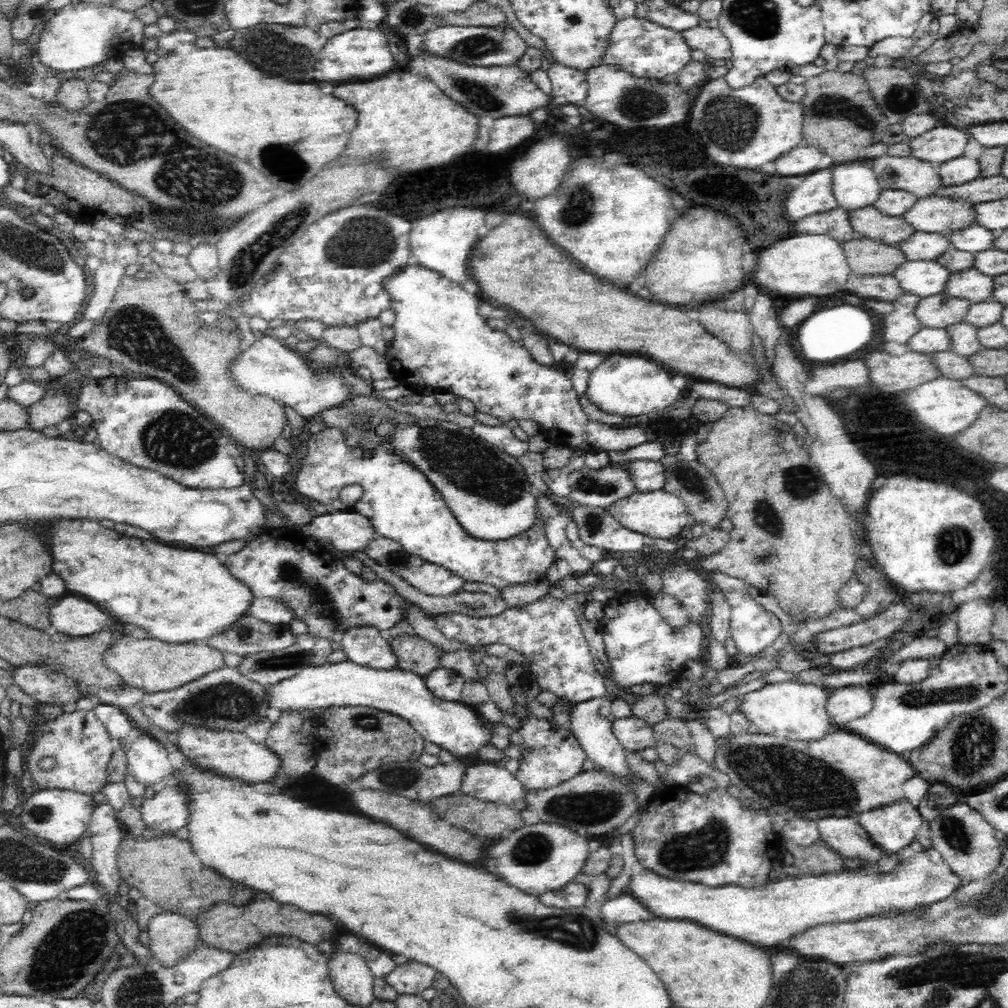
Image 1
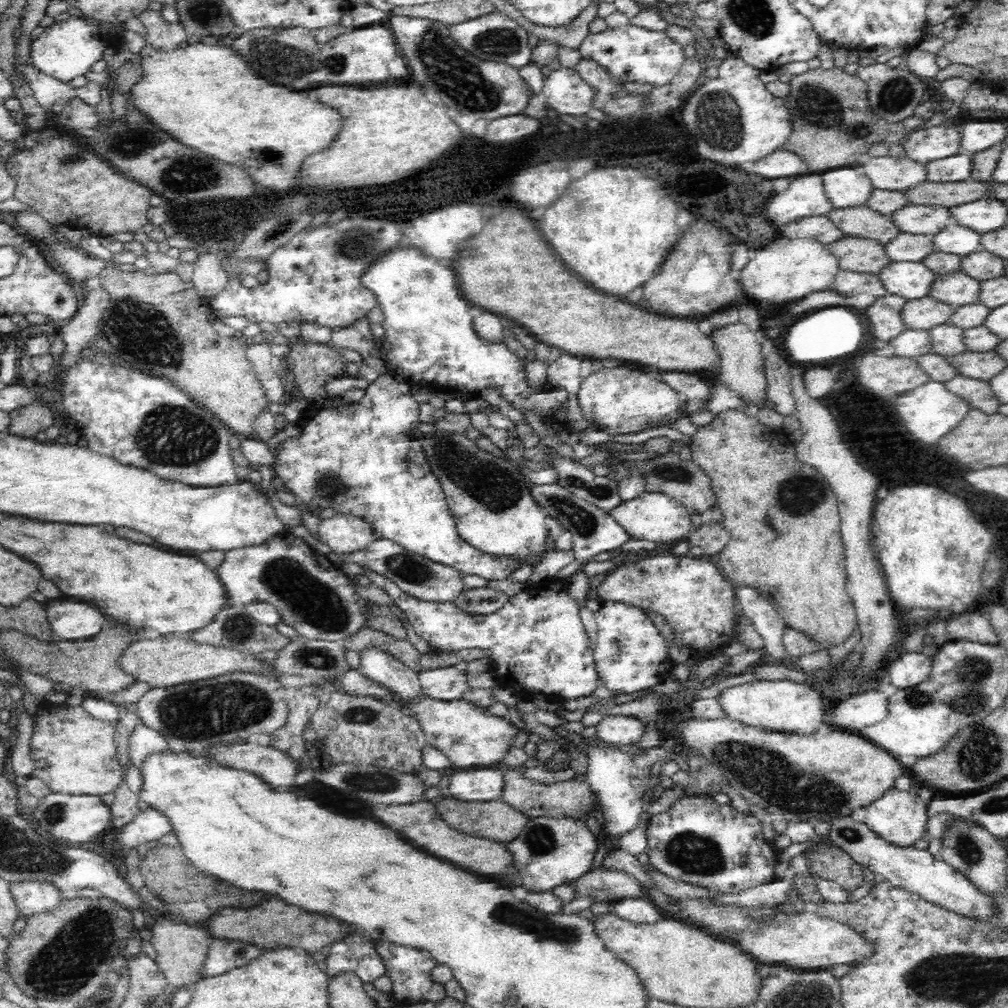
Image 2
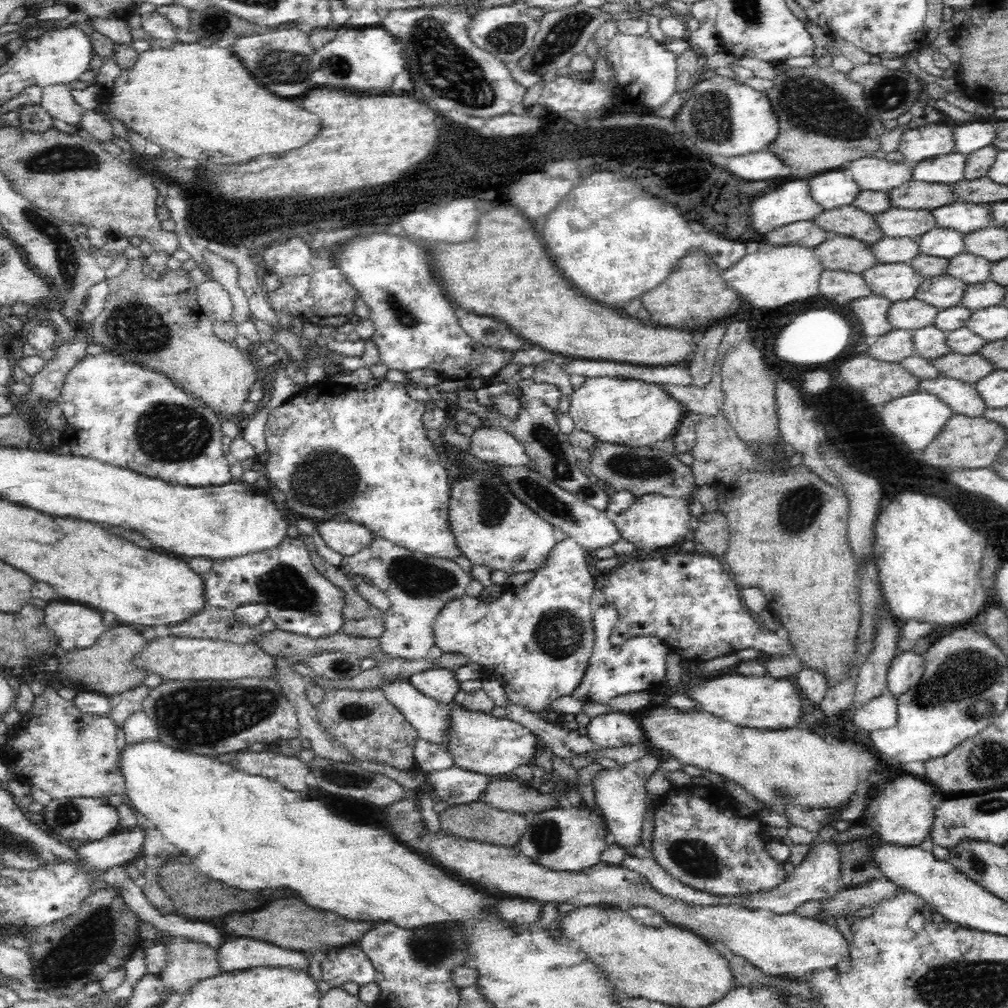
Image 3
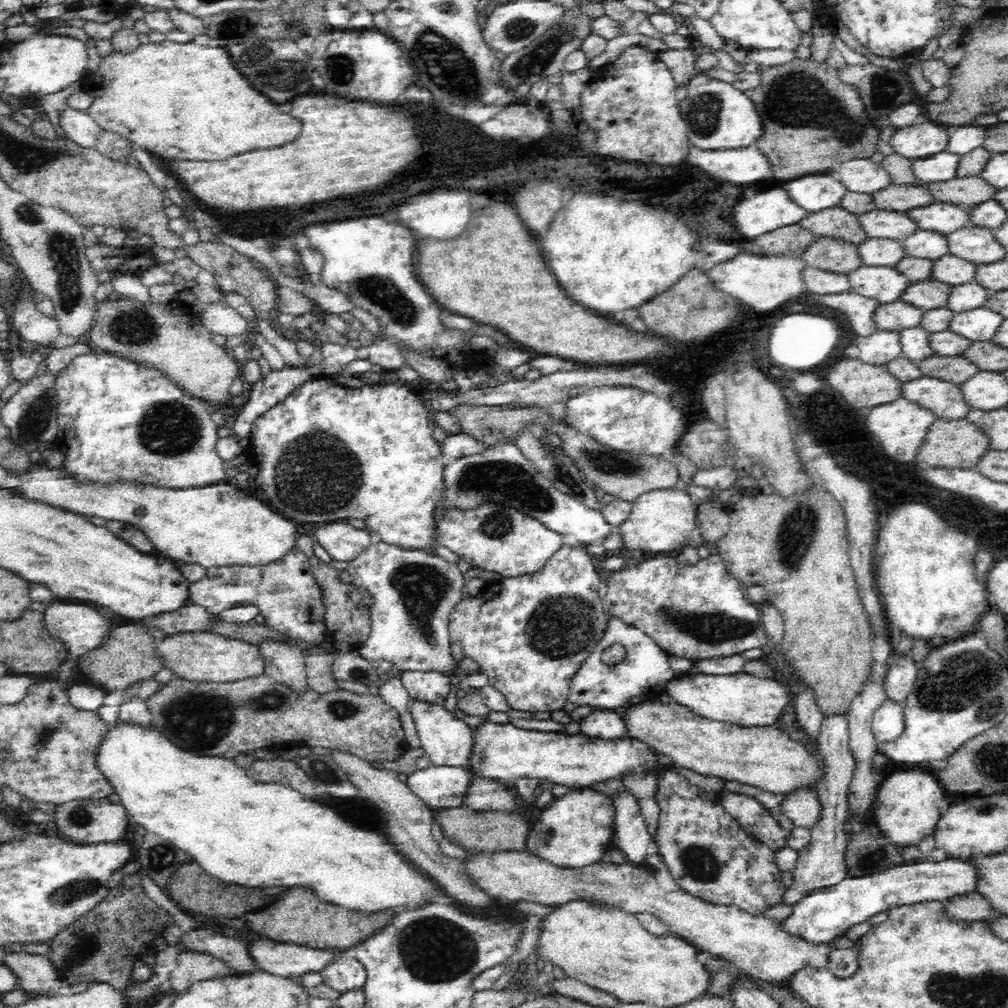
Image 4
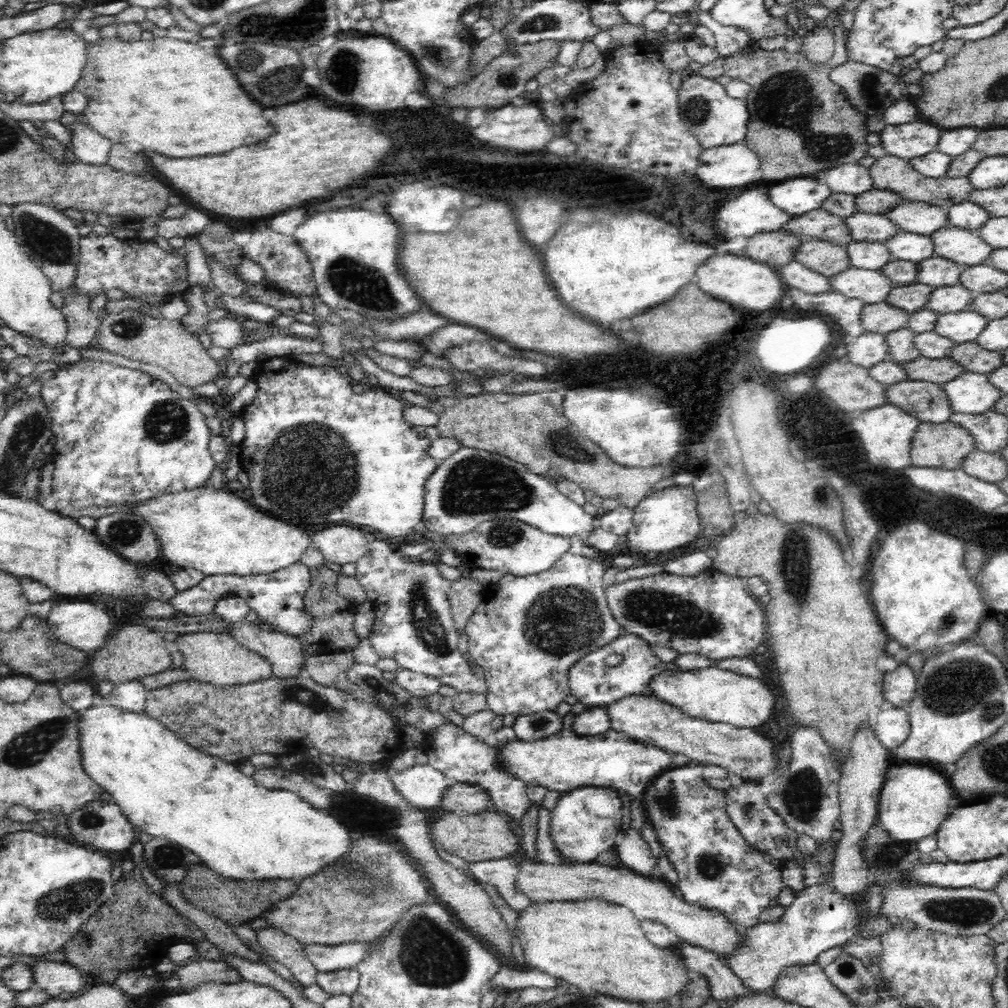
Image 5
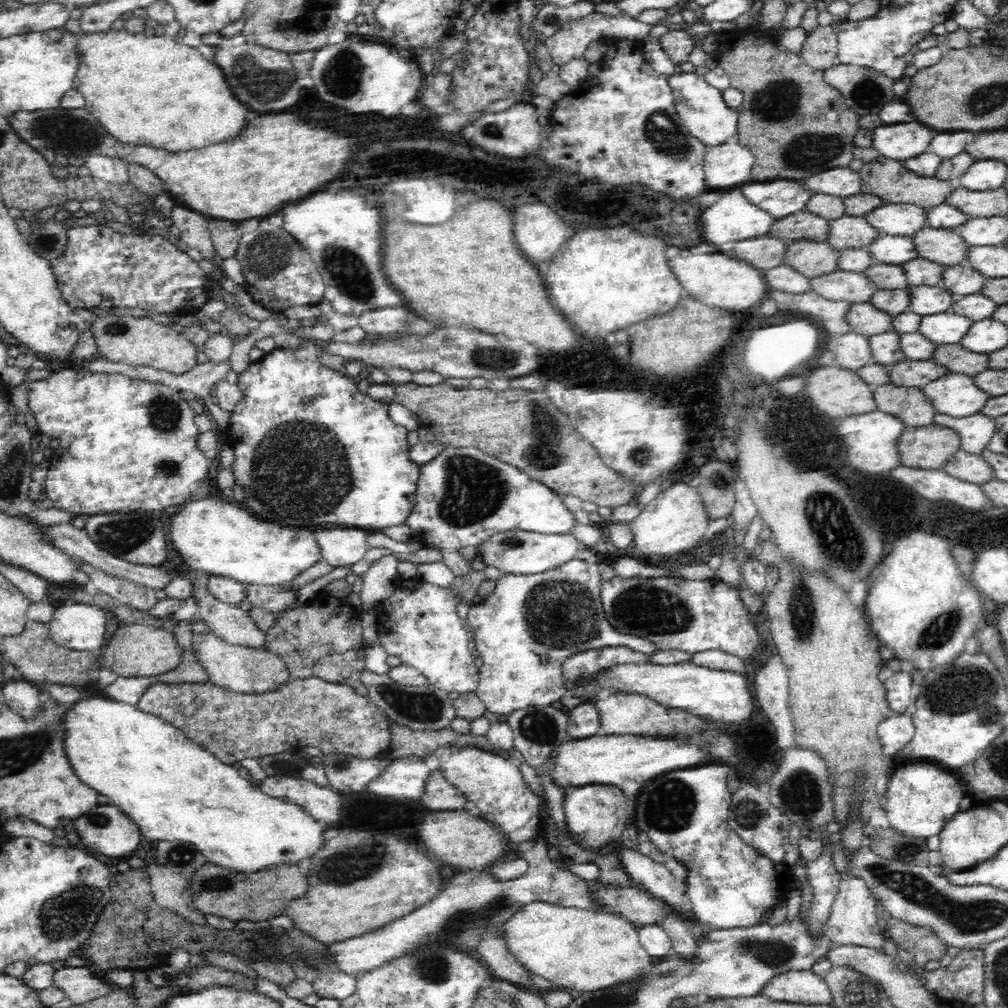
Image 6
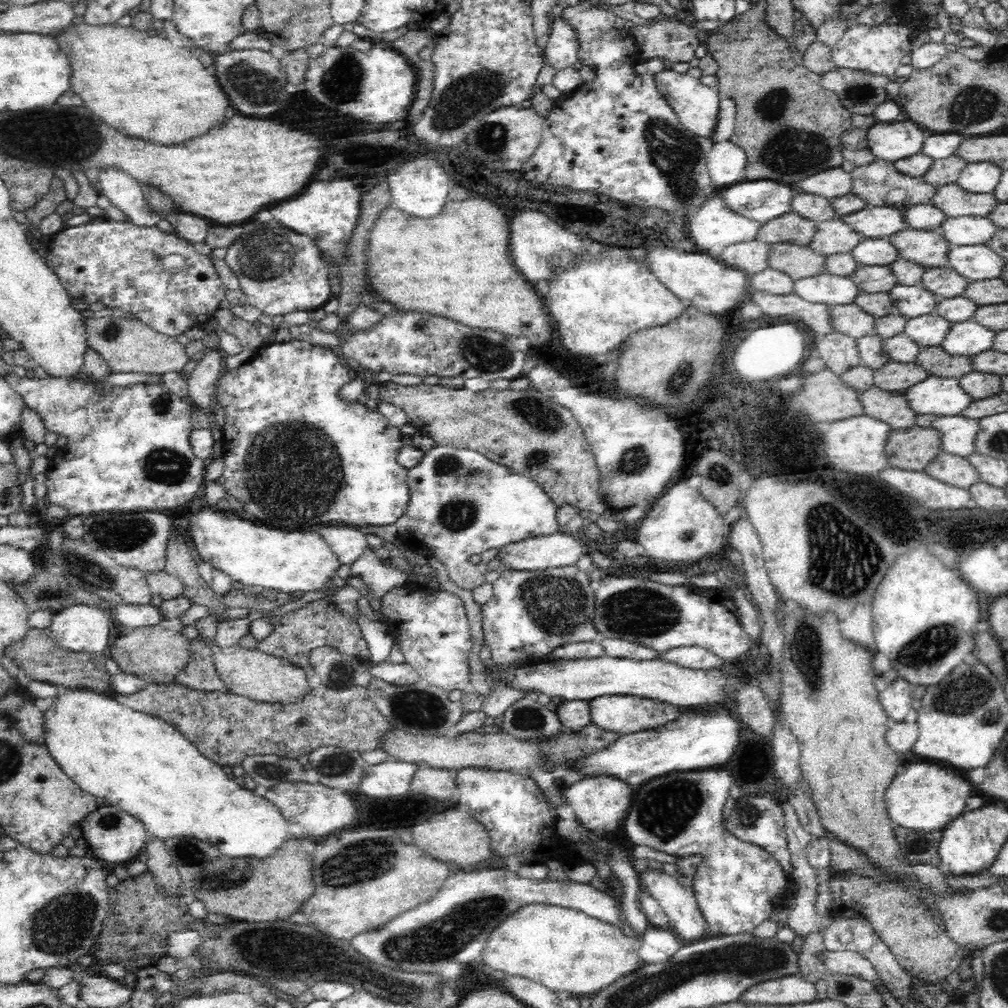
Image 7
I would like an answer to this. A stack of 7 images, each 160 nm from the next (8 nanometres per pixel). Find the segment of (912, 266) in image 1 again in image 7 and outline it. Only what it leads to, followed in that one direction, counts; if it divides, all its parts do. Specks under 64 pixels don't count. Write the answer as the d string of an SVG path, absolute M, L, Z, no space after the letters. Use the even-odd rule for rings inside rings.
M823 273L796 281L794 293L810 302L833 307L854 303L861 290L851 276Z

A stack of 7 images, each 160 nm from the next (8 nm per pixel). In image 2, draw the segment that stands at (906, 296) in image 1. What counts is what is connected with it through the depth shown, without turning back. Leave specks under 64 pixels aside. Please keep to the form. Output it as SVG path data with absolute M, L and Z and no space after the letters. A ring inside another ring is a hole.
M886 293L886 296L877 298L869 307L867 317L874 326L874 334L890 343L896 340L902 331L908 329L908 325L902 320L902 310L908 299Z

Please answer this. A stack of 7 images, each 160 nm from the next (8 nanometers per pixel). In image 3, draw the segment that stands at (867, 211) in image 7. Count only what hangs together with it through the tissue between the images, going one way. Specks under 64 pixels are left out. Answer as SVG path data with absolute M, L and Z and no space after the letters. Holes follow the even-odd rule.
M957 199L949 206L936 208L932 215L936 218L938 227L951 228L966 234L994 225L990 203L974 204Z

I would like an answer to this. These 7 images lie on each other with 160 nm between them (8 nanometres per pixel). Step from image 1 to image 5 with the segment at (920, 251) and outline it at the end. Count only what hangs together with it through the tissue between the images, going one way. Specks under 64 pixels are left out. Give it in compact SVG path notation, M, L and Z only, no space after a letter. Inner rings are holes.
M854 241L846 245L850 263L854 268L864 270L881 270L888 262L892 262L894 257L885 242L858 242Z

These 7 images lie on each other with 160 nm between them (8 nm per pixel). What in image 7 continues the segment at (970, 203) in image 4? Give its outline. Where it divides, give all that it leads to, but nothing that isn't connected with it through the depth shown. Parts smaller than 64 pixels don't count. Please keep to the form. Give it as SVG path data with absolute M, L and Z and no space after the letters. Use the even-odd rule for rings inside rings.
M876 160L874 163L856 167L852 175L852 194L860 196L870 206L910 207L918 204L931 204L938 195L939 186L934 186L926 177L913 176L899 172L894 161Z

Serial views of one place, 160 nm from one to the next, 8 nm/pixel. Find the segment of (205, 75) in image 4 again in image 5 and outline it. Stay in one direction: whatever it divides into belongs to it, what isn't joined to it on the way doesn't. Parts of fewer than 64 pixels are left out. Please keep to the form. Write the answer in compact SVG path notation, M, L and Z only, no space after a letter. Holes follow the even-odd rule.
M169 37L138 39L132 42L112 39L88 42L87 61L74 89L88 98L83 115L86 122L112 143L136 142L144 152L174 159L220 156L240 146L254 146L270 138L276 128L262 116L264 108L248 94L228 64L197 43Z

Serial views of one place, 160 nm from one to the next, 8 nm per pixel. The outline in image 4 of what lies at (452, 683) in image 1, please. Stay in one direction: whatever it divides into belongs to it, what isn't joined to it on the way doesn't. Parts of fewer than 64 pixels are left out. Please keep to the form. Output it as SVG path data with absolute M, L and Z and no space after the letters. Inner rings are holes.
M404 671L401 677L402 685L409 692L408 697L420 701L430 701L434 704L444 704L450 692L451 678L442 672Z

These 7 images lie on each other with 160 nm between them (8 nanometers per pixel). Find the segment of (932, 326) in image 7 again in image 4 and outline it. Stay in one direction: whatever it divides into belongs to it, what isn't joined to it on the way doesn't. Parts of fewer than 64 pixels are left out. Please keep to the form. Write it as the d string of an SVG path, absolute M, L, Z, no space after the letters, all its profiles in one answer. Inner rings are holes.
M986 306L973 308L956 313L949 329L973 341L992 341L1004 319L1002 314Z

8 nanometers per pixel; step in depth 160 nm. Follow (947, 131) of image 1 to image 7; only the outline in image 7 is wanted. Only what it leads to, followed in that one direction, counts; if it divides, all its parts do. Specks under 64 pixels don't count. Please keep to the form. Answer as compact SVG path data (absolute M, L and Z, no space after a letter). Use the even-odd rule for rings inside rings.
M902 121L900 123L877 123L869 129L868 149L878 160L898 161L918 155L923 150L926 141L926 130L918 127L914 121Z

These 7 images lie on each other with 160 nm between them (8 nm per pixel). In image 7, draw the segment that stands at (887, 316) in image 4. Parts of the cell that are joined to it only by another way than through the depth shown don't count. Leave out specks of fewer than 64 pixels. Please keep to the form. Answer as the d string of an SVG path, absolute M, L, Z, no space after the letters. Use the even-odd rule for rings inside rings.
M856 303L834 305L830 308L830 317L836 331L852 338L859 339L875 334L877 316L864 311Z

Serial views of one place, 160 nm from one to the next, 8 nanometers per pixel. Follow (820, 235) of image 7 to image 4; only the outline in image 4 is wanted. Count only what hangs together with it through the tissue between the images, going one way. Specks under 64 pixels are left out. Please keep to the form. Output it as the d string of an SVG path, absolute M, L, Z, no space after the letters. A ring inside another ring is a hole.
M874 210L858 217L866 235L870 238L889 238L903 242L919 229L918 223L904 212Z

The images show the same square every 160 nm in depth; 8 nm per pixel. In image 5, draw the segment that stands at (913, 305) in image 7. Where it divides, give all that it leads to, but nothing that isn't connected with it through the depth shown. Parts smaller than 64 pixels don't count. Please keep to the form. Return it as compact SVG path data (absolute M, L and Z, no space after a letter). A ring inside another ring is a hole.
M964 285L942 286L934 288L928 309L932 309L940 314L950 314L966 310L972 302L975 294Z

